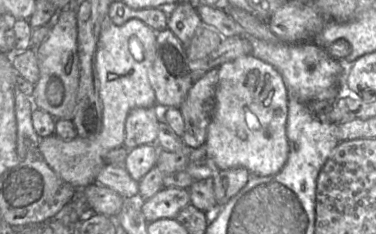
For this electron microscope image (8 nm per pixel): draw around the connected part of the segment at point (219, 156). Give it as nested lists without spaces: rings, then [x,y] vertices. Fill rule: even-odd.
[[[244,55],[218,67],[215,106],[206,136],[206,156],[218,170],[244,167],[251,175],[278,173],[289,155],[286,136],[288,90],[280,72],[271,64]]]

